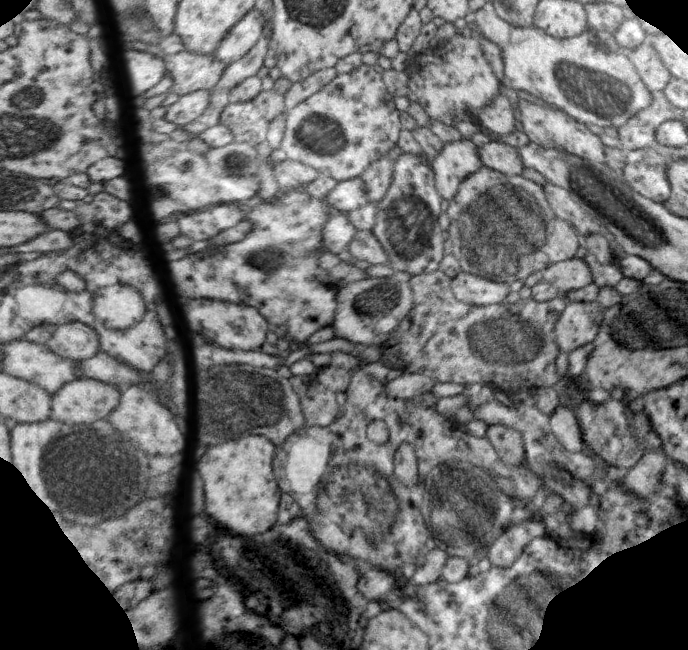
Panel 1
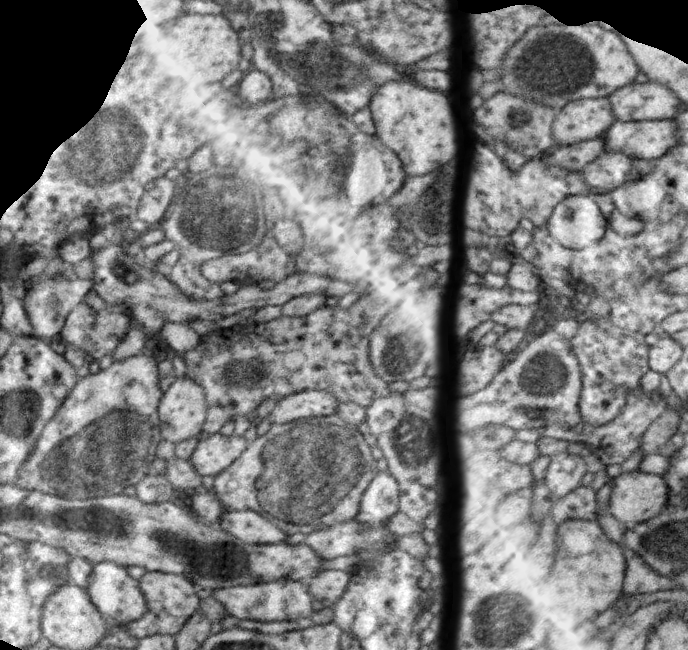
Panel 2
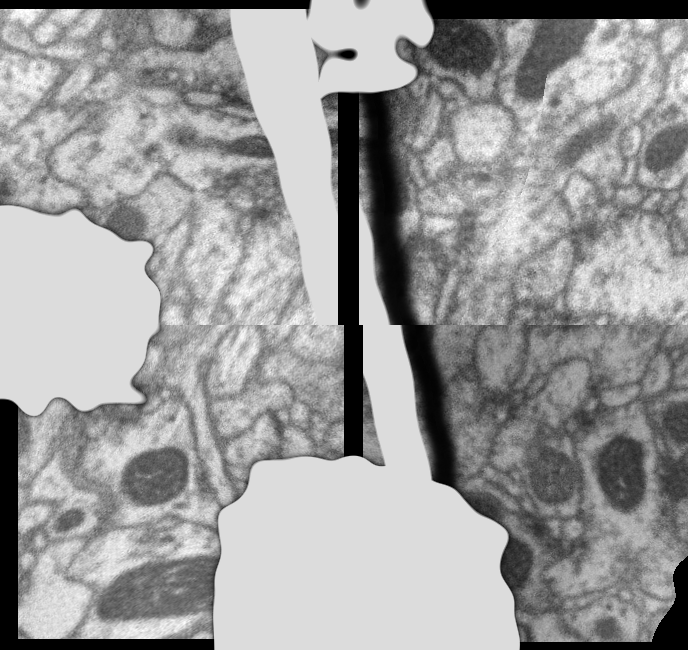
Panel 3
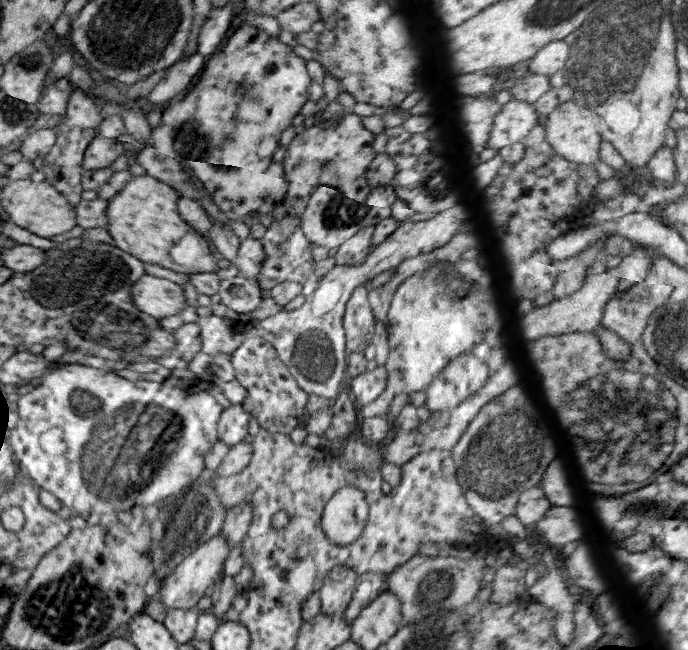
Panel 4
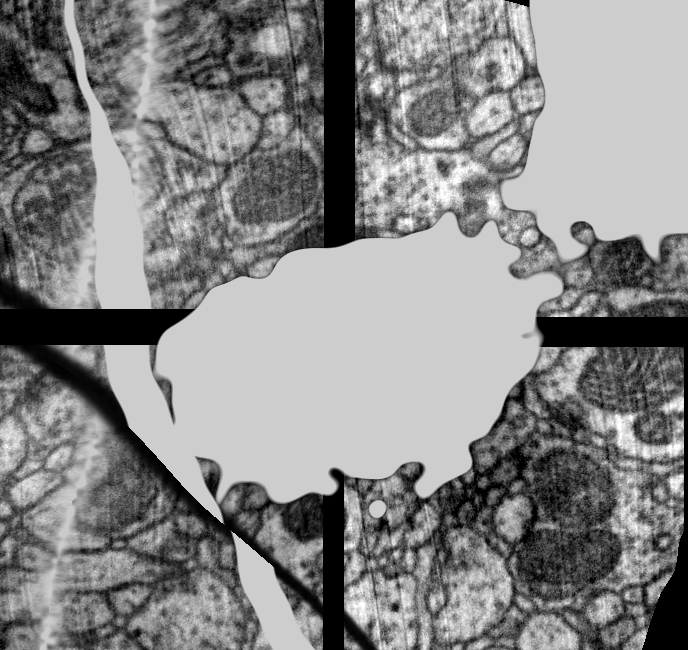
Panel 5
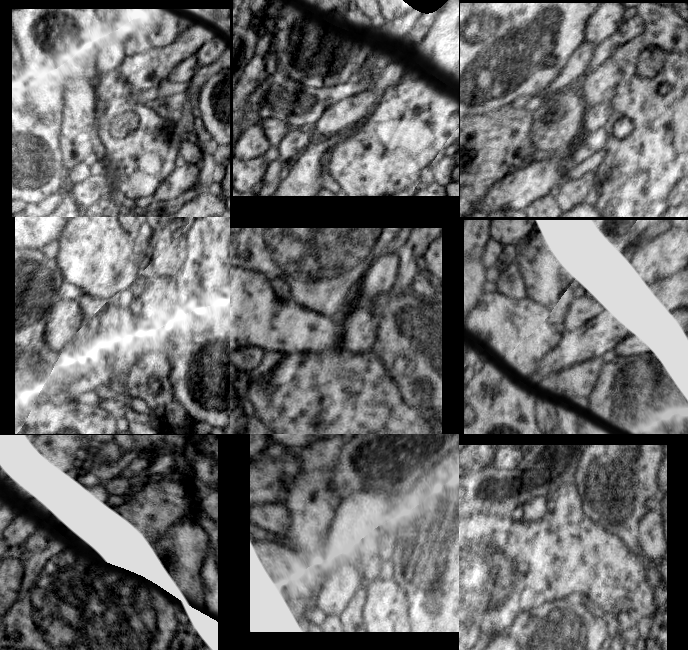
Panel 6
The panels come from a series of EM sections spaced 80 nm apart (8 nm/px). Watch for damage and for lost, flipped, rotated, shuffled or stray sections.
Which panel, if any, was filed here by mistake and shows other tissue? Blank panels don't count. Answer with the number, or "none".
3

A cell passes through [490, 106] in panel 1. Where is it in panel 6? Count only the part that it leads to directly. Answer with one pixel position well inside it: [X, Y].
[584, 309]

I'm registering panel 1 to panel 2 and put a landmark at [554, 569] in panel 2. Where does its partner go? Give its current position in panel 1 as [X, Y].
[239, 20]

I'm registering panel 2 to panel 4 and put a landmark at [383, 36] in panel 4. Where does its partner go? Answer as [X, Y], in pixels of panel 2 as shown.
[377, 625]

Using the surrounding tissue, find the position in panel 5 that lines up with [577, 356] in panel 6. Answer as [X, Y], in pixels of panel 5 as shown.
[153, 558]

